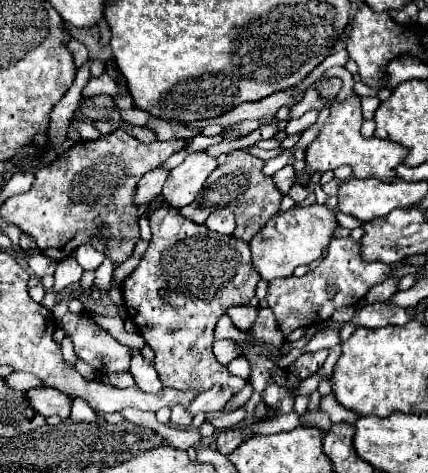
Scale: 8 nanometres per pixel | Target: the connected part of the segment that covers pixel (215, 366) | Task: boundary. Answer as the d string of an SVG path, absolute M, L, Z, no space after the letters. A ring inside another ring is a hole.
M161 206L151 212L151 242L141 258L139 266L123 280L121 292L125 300L125 308L129 318L137 324L139 334L145 338L147 346L155 352L155 370L165 388L173 390L197 390L205 392L213 386L229 386L235 394L243 390L247 384L243 378L231 376L225 366L221 366L211 350L213 344L213 330L221 314L233 304L247 304L249 298L255 294L255 286L261 276L253 270L249 246L233 236L221 236L211 232L207 226L195 224L183 218L175 208ZM159 290L167 290L171 294L169 302L161 302Z

